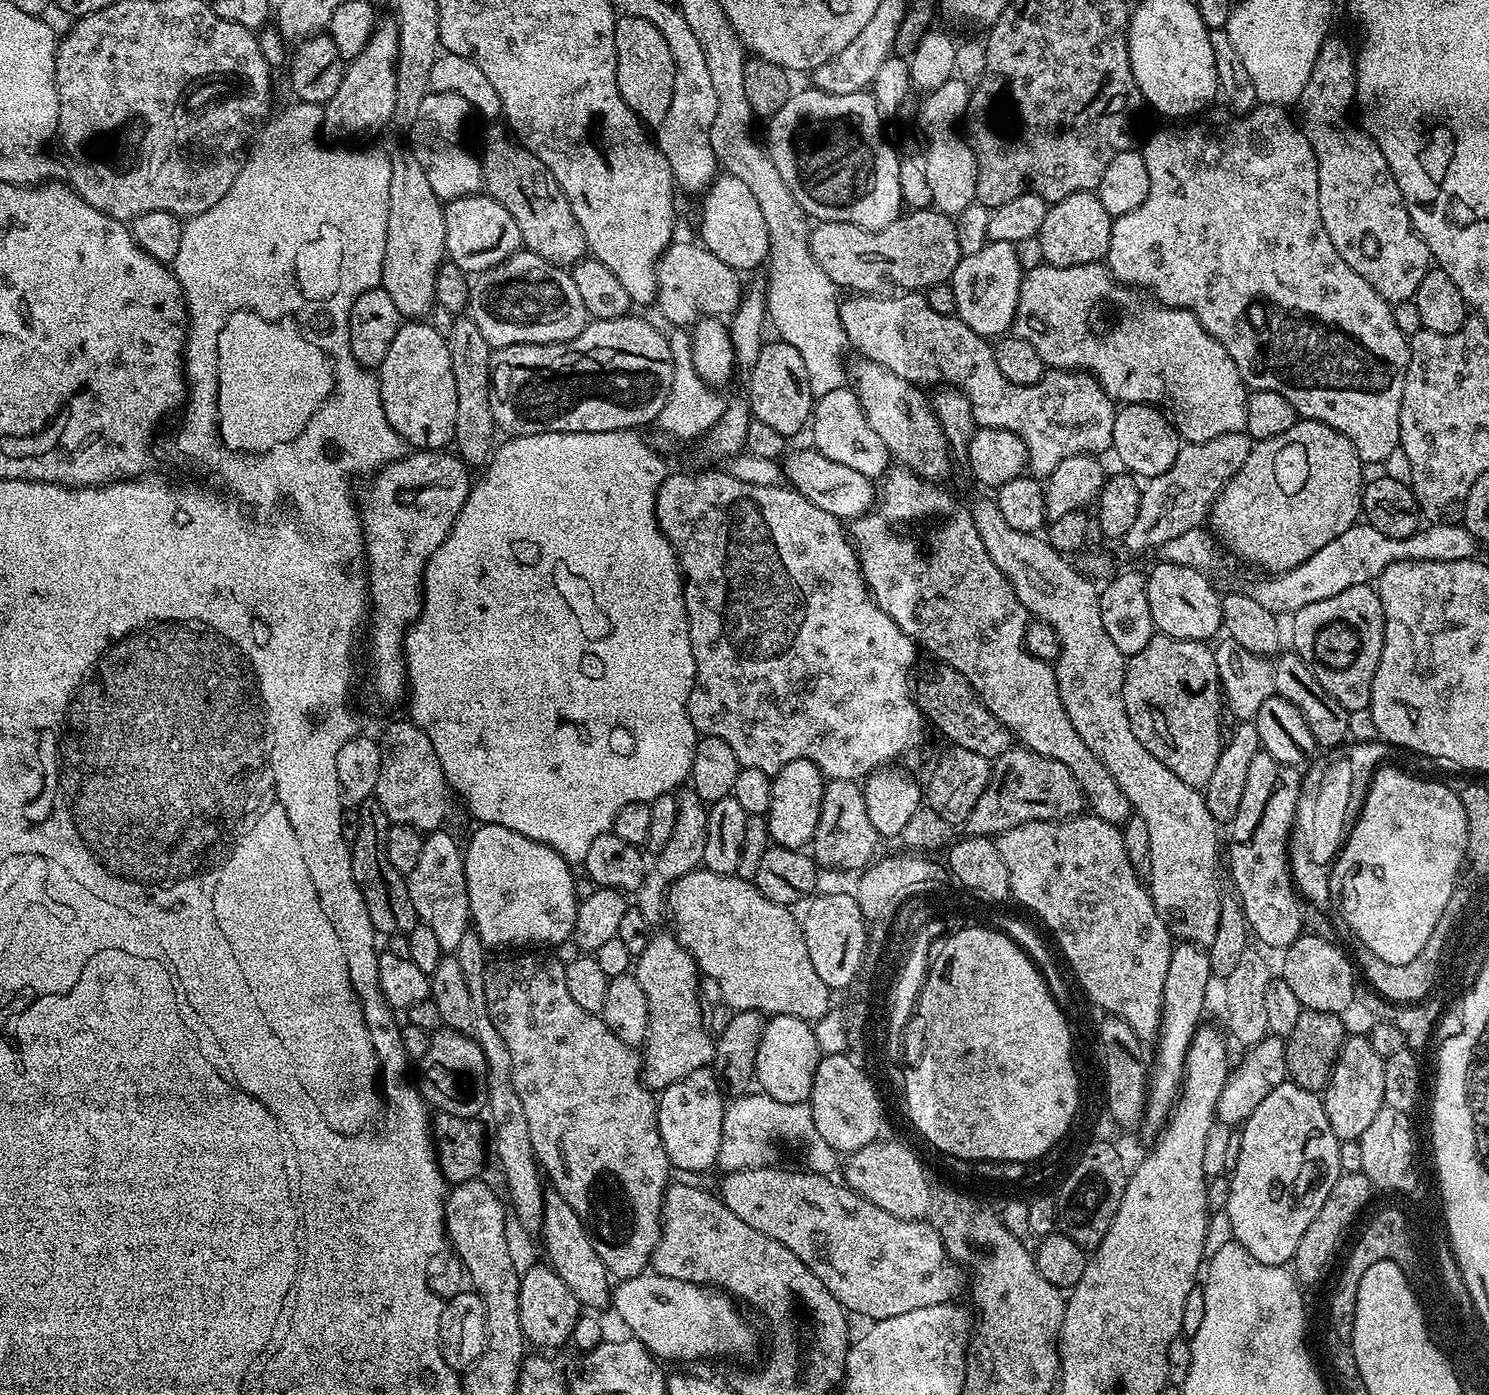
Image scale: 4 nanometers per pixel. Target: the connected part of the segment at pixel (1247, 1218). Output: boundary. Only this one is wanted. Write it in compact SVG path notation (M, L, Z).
M1291 1082L1270 1090L1270 1094L1258 1102L1258 1110L1250 1114L1239 1132L1240 1149L1236 1152L1236 1169L1232 1172L1226 1205L1233 1241L1258 1258L1258 1262L1286 1263L1302 1242L1306 1226L1314 1222L1314 1214L1322 1210L1322 1202L1326 1202L1334 1182L1342 1175L1338 1162L1340 1140L1330 1126L1330 1118L1326 1118L1323 1099L1317 1093Z

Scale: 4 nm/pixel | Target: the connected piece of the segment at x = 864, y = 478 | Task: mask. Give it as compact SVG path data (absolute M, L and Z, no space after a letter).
M808 446L805 452L789 451L782 460L782 476L796 491L802 493L814 506L834 514L842 522L851 522L874 508L877 502L877 485L866 474L842 466L842 462L830 462L815 447Z

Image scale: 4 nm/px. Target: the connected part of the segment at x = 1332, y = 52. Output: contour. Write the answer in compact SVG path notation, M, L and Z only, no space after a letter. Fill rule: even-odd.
M1329 35L1318 54L1314 70L1310 70L1310 78L1298 101L1298 108L1304 111L1302 127L1308 134L1314 158L1318 162L1318 210L1322 214L1322 226L1326 226L1326 234L1330 234L1334 250L1346 258L1346 266L1362 274L1362 278L1366 278L1366 282L1370 282L1370 286L1374 286L1374 290L1378 290L1378 294L1382 294L1382 298L1393 305L1415 297L1418 282L1426 278L1433 259L1426 242L1412 225L1398 190L1398 182L1394 182L1390 166L1386 166L1386 158L1382 158L1382 150L1378 150L1376 141L1363 127L1356 125L1355 128L1347 120L1348 107L1353 107L1355 99L1356 62L1353 45L1348 45L1340 36Z

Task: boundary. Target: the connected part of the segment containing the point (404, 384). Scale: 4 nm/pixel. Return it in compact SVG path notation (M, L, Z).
M429 322L401 323L386 358L378 366L382 410L386 410L386 422L401 438L405 445L416 450L444 450L454 441L454 418L458 415L458 390L454 387L454 370L447 339L434 330Z

